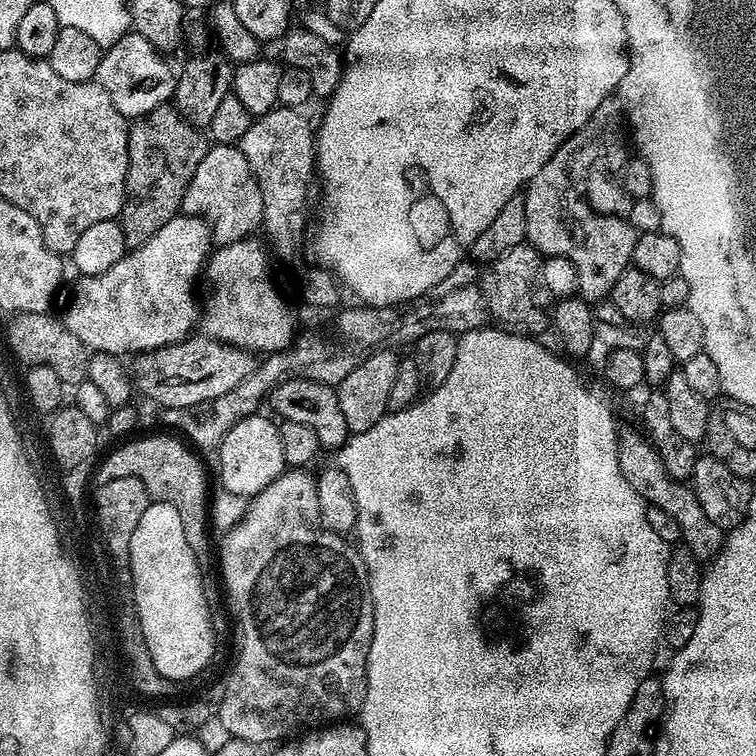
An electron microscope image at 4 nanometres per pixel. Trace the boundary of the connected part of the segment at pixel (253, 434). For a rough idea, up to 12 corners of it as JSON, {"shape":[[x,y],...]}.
{"shape":[[261,414],[222,438],[220,485],[257,496],[286,471],[280,429]]}

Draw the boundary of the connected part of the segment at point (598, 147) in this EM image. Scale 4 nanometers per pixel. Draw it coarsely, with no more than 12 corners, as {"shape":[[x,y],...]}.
{"shape":[[609,98],[534,174],[526,237],[611,297],[638,233]]}

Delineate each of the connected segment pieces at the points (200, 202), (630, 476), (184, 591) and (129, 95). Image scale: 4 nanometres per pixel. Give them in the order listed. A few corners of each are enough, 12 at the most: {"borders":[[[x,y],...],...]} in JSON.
{"borders":[[[212,144],[182,198],[217,245],[263,225],[239,147]],[[619,433],[618,462],[645,504],[678,522],[682,544],[711,561],[725,529],[710,522],[652,441]],[[157,500],[132,542],[158,674],[211,662],[198,562],[178,510]],[[144,35],[103,49],[96,80],[125,118],[169,103],[176,76]]]}

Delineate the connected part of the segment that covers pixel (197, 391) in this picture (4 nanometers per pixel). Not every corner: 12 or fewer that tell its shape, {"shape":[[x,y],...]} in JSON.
{"shape":[[211,336],[135,357],[134,380],[165,408],[238,386],[257,357]]}

